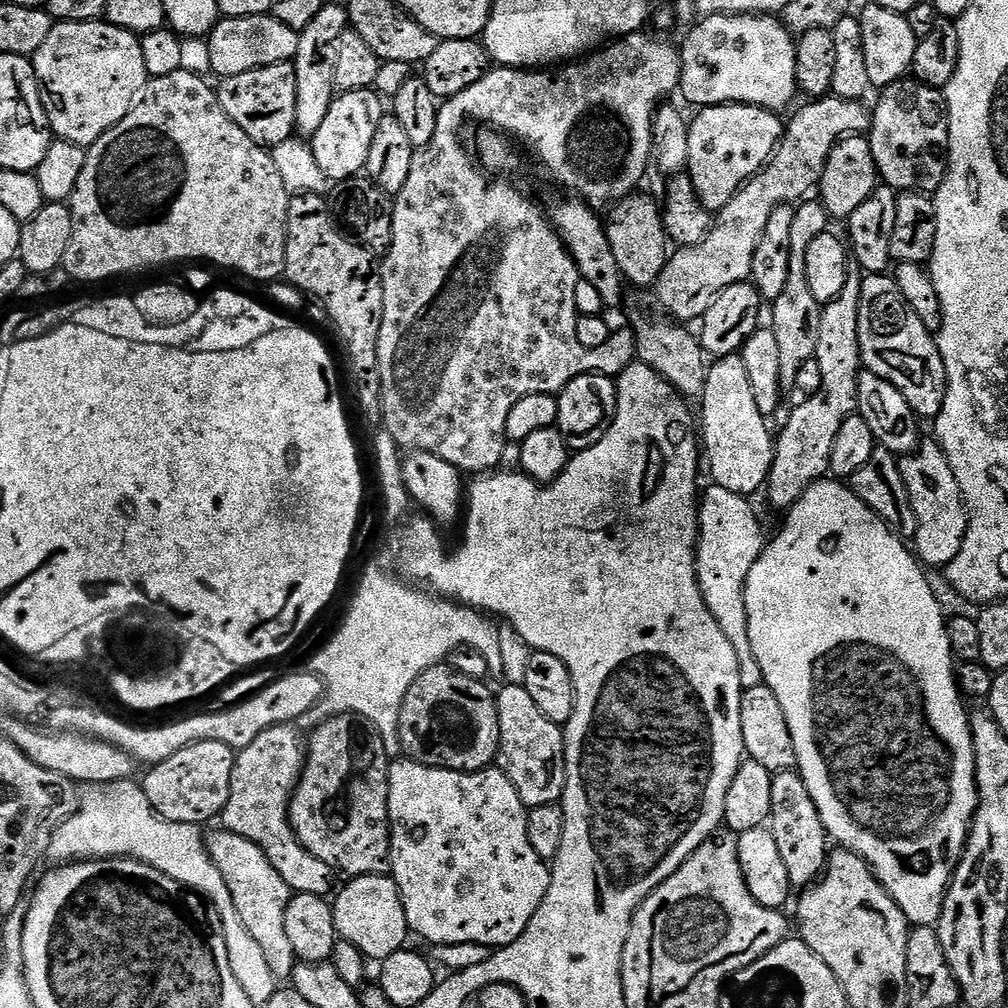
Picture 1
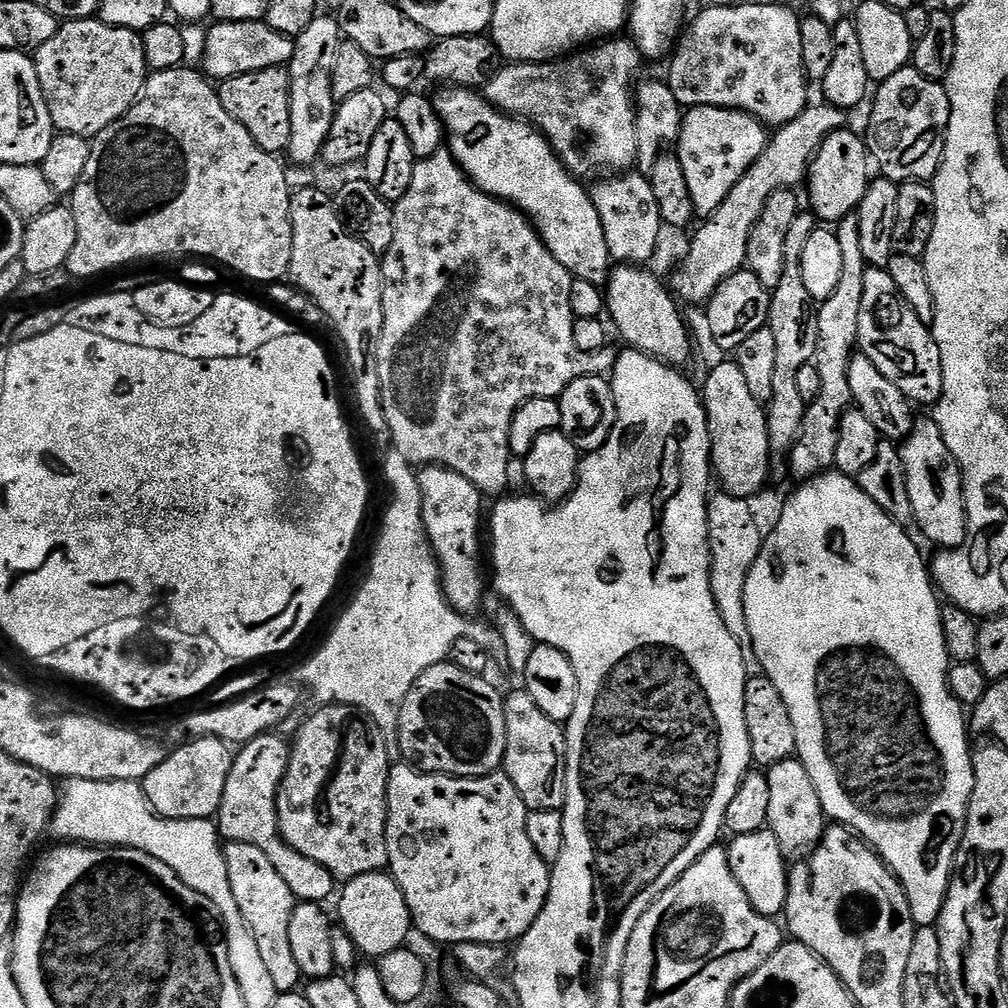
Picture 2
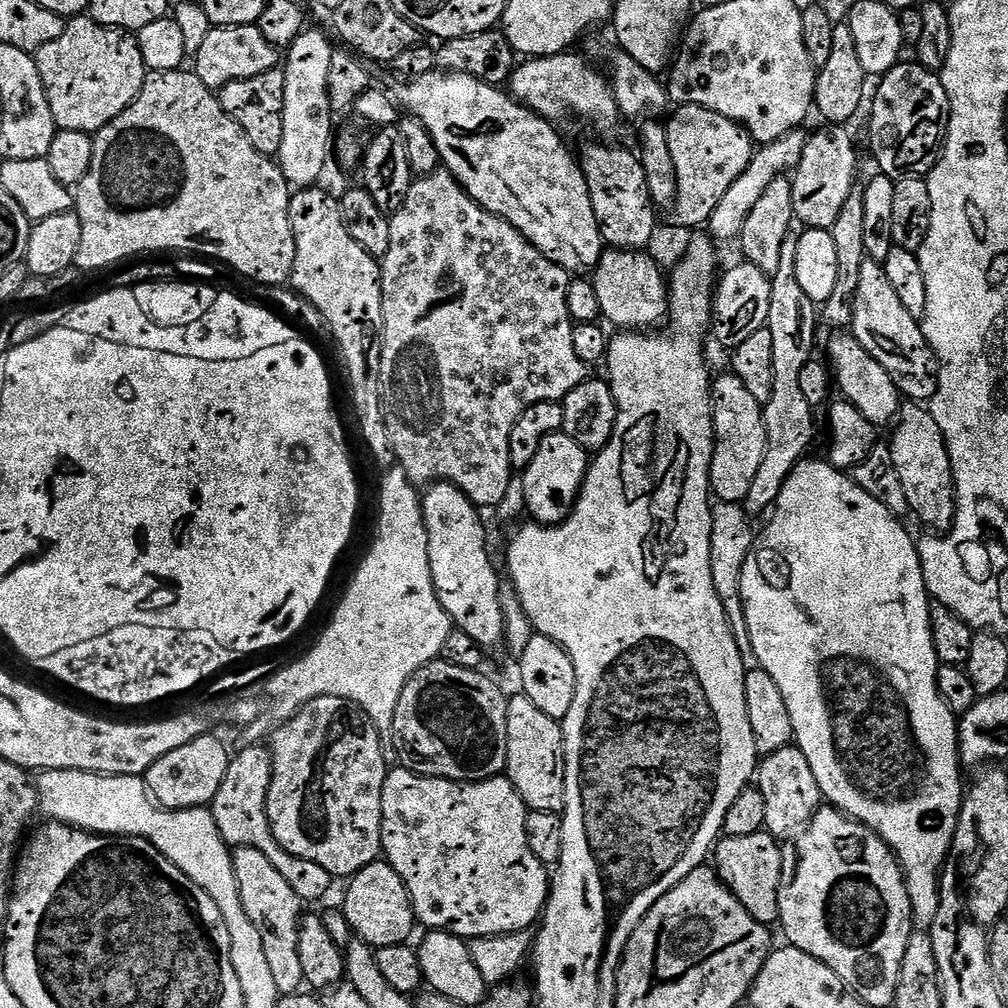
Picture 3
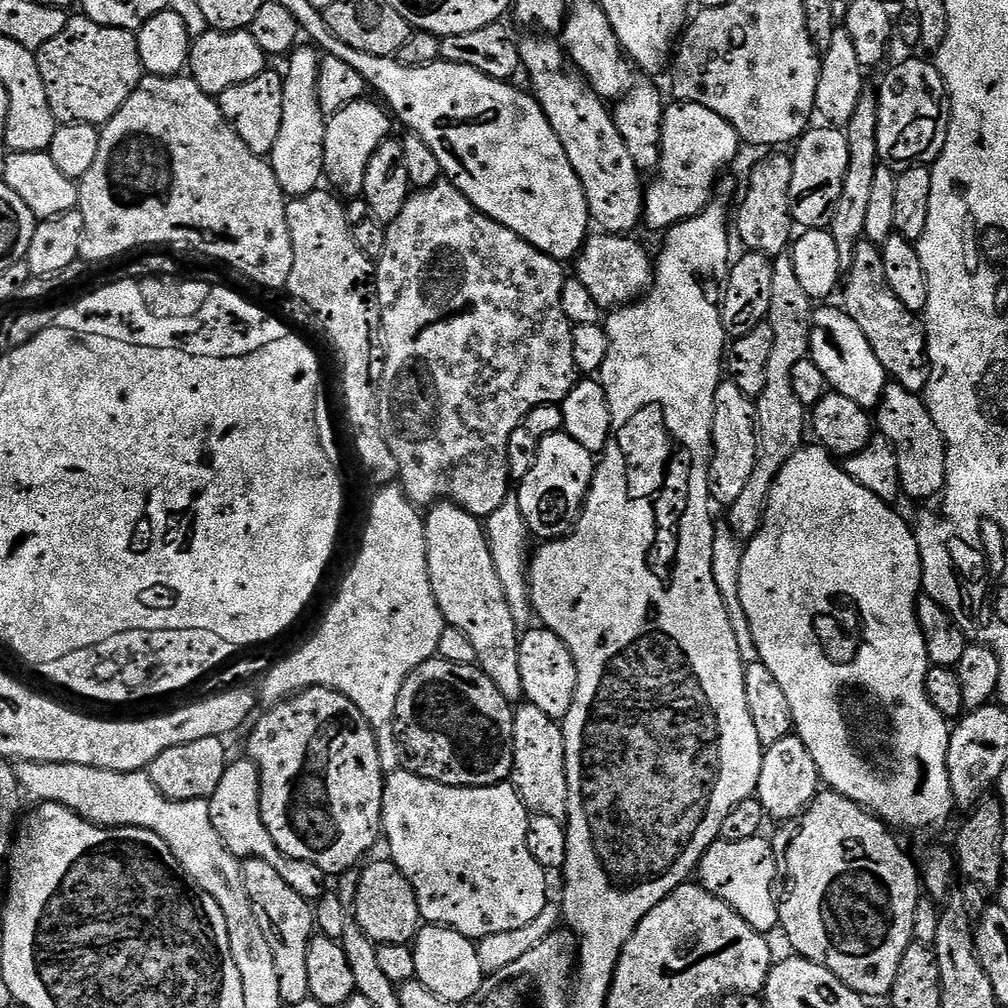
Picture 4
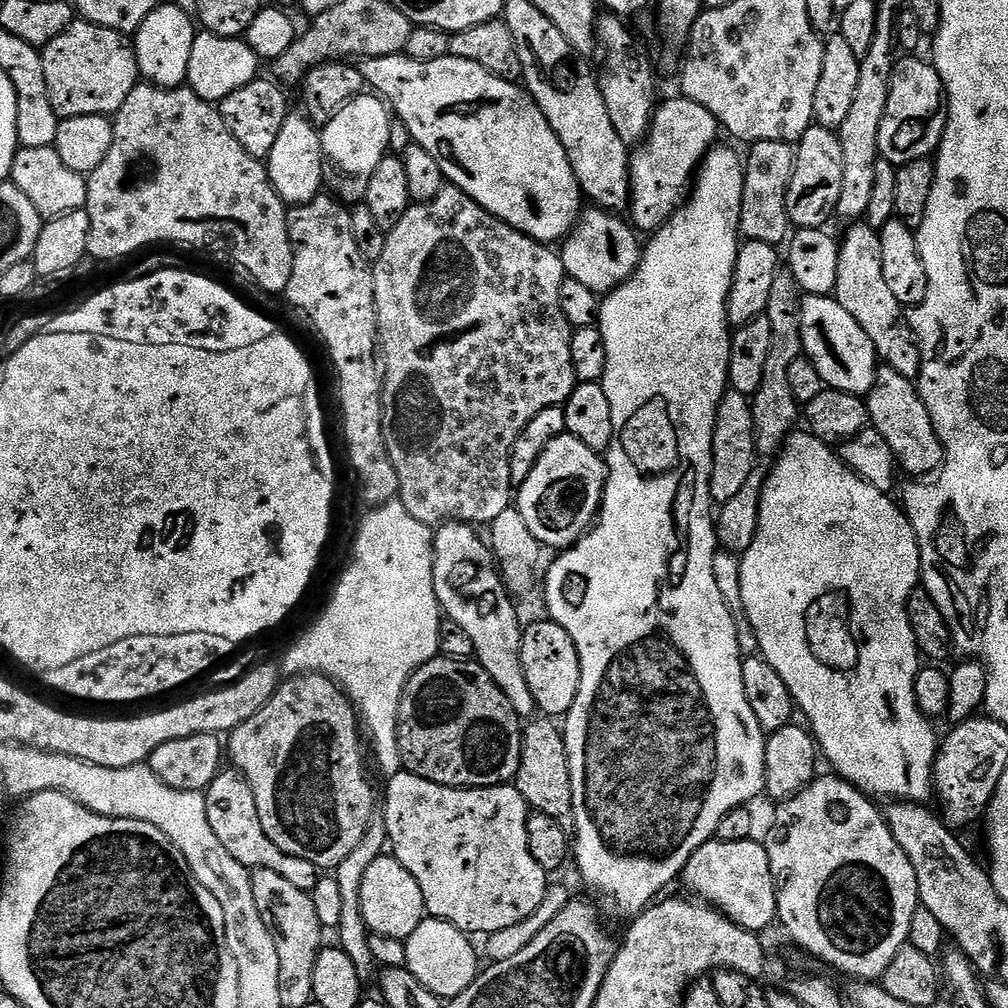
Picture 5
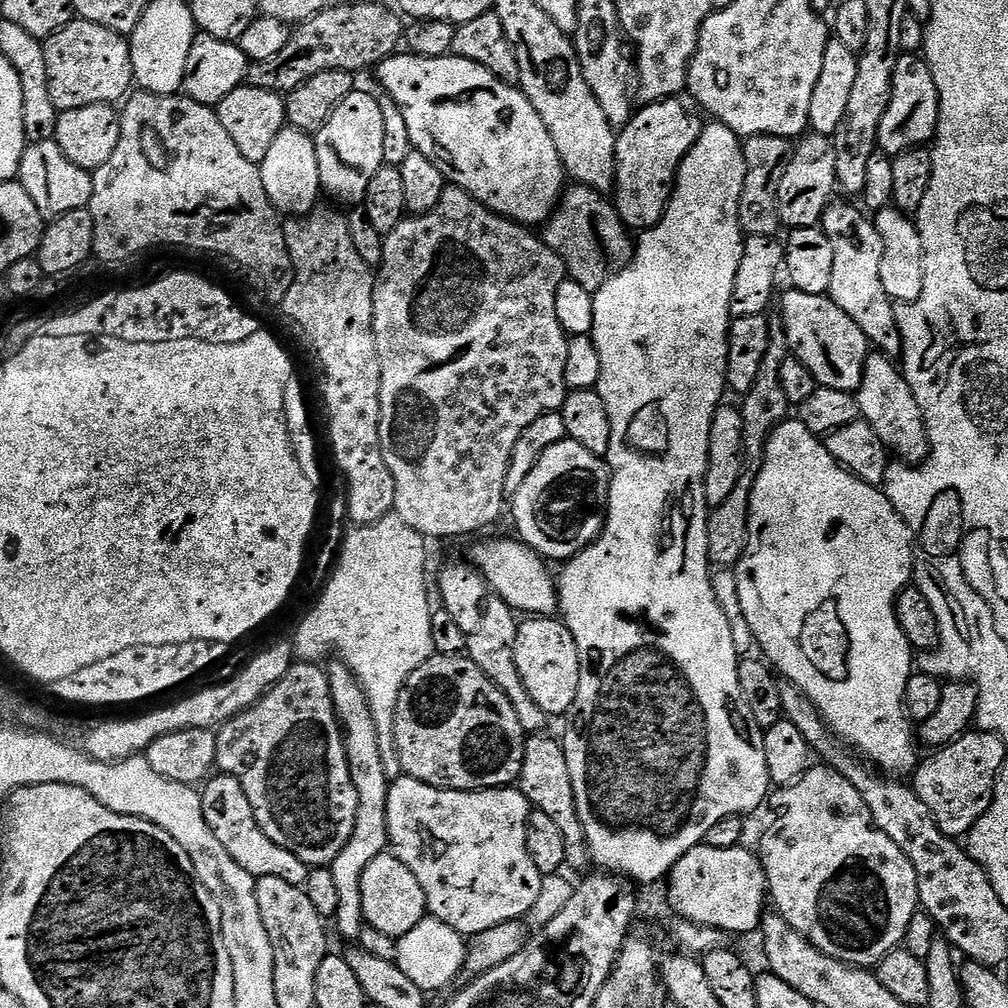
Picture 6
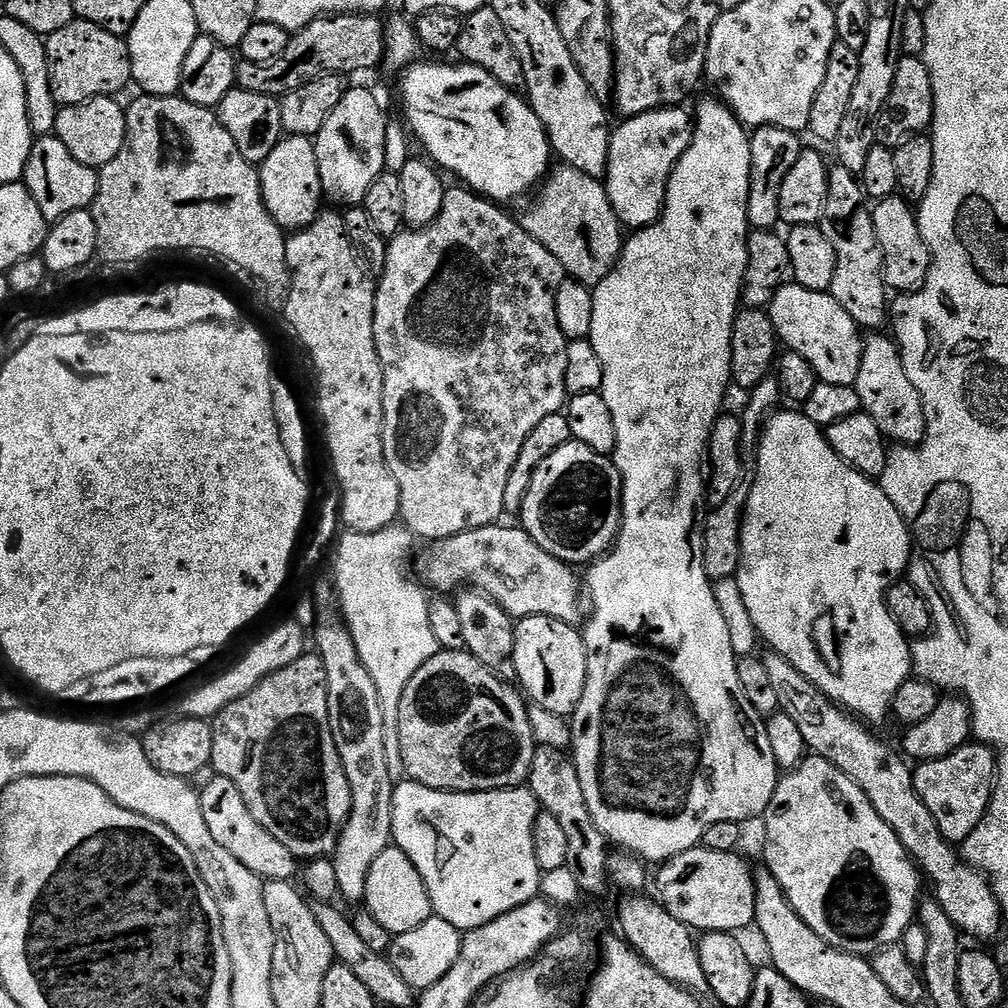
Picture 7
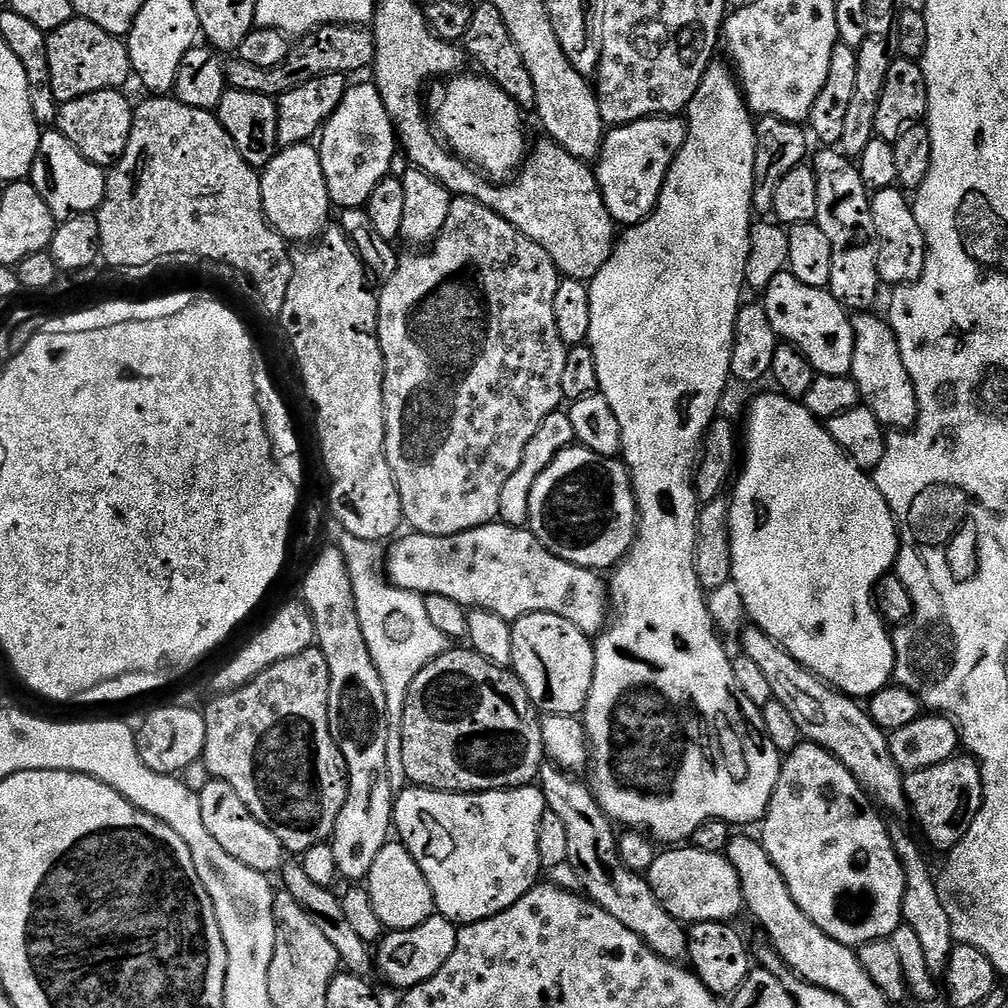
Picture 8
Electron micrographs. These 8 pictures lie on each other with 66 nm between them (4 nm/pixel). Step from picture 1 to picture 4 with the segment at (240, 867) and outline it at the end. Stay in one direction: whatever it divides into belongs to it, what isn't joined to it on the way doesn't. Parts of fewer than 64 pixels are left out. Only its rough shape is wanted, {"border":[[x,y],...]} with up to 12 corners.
{"border":[[245,860],[257,916],[276,931],[285,985],[305,983],[316,928],[302,898],[265,860]]}

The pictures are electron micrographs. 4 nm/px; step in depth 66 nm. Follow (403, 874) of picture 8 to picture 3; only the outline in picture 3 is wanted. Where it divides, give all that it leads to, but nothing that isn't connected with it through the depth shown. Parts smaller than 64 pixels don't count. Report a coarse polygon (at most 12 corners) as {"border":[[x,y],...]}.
{"border":[[386,862],[347,881],[342,911],[373,949],[405,943],[412,899]]}

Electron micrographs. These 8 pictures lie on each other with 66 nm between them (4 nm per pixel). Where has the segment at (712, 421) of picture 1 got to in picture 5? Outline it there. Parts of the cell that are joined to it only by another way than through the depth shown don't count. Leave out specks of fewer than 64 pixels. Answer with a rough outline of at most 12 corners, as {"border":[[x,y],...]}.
{"border":[[725,392],[716,408],[713,505],[730,502],[752,467],[756,427],[749,397]]}

